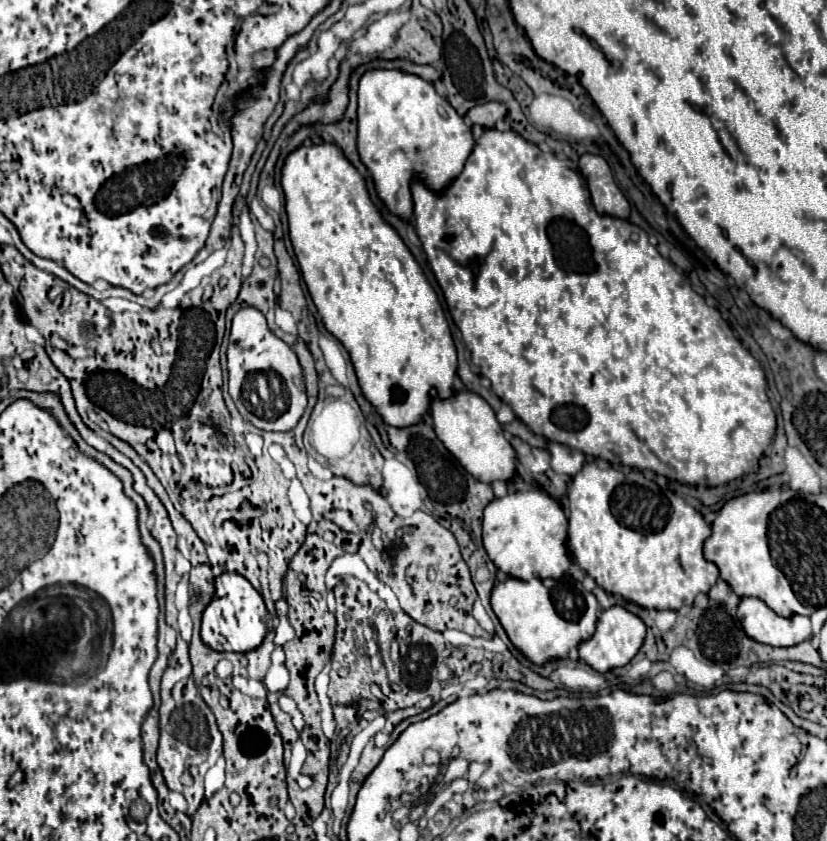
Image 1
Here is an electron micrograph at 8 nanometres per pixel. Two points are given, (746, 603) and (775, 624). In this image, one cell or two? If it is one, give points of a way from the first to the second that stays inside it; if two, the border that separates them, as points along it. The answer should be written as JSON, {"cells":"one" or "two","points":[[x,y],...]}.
{"cells":"one","points":[[762,610]]}

